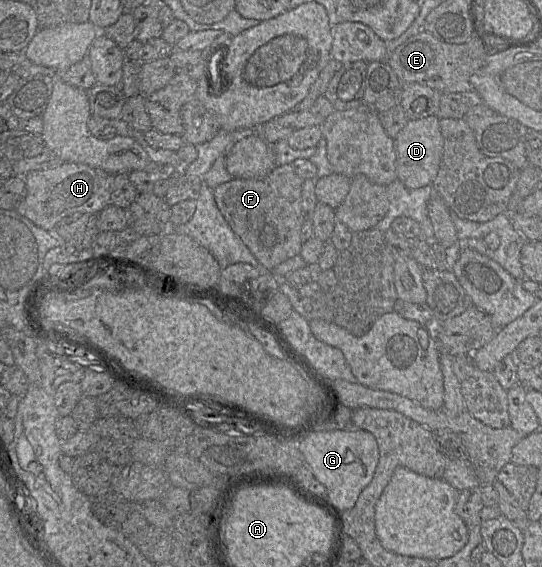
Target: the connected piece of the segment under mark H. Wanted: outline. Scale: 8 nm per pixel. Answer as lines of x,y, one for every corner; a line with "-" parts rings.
62,163
51,169
35,170
24,176
26,190
16,211
34,224
53,231
56,224
73,213
99,213
111,203
111,178
101,169
80,163

